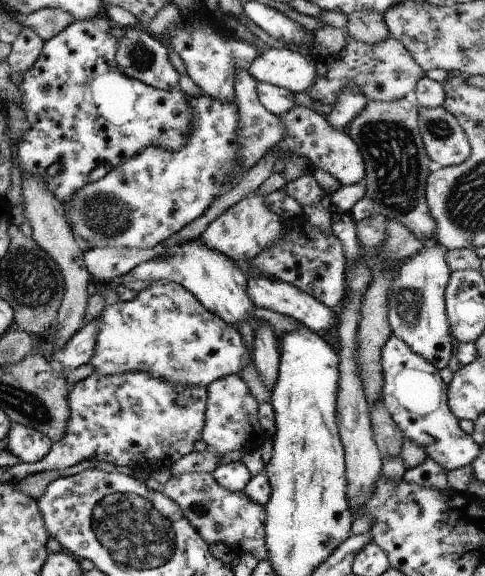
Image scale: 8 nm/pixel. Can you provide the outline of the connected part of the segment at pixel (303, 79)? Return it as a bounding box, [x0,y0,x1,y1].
[248,48,316,93]

